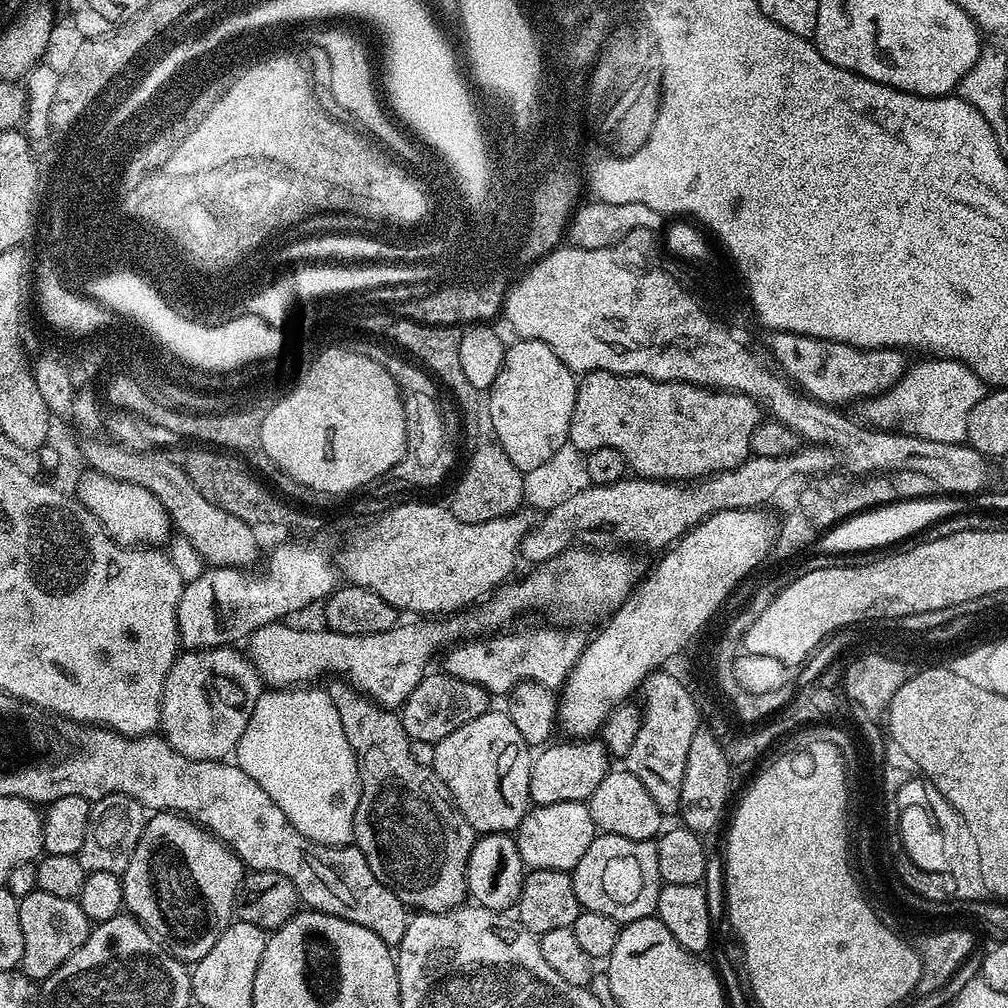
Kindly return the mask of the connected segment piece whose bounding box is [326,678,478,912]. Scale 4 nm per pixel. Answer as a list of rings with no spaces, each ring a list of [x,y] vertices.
[[[339,678],[333,679],[331,682],[333,684],[330,686],[327,685],[326,691],[330,702],[334,706],[334,710],[338,710],[338,718],[342,722],[342,730],[350,742],[352,753],[356,755],[356,765],[358,766],[358,774],[360,775],[358,810],[354,814],[354,822],[352,823],[352,835],[354,837],[355,847],[359,848],[361,854],[366,858],[366,862],[370,862],[370,870],[374,870],[374,878],[378,878],[378,882],[385,884],[409,909],[419,910],[420,912],[451,912],[452,909],[461,907],[468,896],[466,870],[468,869],[468,859],[472,853],[472,848],[477,842],[478,834],[468,825],[464,815],[452,803],[447,786],[436,777],[436,773],[432,771],[431,767],[427,764],[418,763],[410,754],[412,741],[408,739],[404,724],[400,721],[399,715],[393,709],[384,708],[381,704],[376,704],[369,696],[363,696],[352,685],[345,684]]]

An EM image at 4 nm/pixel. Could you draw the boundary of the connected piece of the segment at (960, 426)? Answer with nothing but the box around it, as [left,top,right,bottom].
[863,360,986,443]

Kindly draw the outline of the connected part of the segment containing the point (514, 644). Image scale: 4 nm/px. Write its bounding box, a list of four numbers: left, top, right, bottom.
[443,626,586,694]

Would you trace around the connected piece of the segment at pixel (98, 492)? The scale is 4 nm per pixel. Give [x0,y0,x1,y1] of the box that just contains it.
[74,470,174,546]

